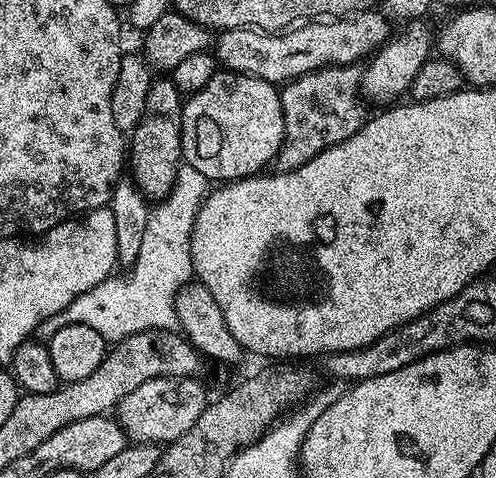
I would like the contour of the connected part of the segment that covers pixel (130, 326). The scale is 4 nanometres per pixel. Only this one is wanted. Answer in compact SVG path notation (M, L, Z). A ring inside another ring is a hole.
M187 162L181 163L171 194L159 201L148 213L140 256L131 265L129 276L125 280L109 278L94 285L90 289L92 296L82 294L84 300L80 300L80 304L72 304L64 311L54 314L56 320L46 318L48 324L41 322L44 328L36 328L35 339L40 342L48 341L60 329L60 320L68 320L68 316L72 316L77 324L98 330L98 334L102 334L108 342L119 342L127 336L133 336L135 332L151 332L153 328L175 329L176 294L194 276L192 227L196 221L196 211L209 191L210 181L198 170L194 170L194 166Z

